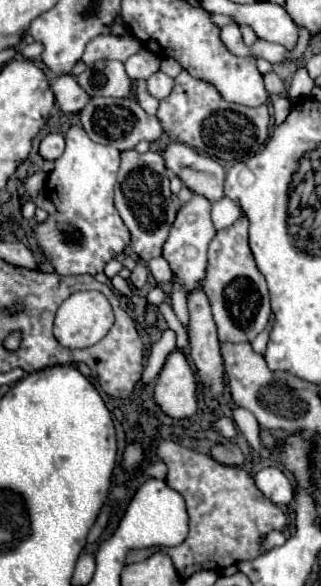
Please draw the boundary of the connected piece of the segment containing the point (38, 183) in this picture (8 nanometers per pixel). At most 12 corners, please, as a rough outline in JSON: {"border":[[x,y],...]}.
{"border":[[35,172],[25,182],[21,200],[43,192],[45,172]]}

